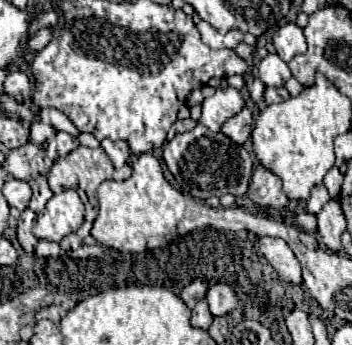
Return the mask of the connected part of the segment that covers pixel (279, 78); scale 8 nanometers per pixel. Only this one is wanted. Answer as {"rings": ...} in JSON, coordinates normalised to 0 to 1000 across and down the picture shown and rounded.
{"rings":[[[761,157],[739,191],[733,191],[733,209],[739,209],[739,232],[756,243],[756,249],[778,249],[778,255],[795,255],[807,249],[830,209],[818,197],[818,186],[790,162],[790,157]]]}

